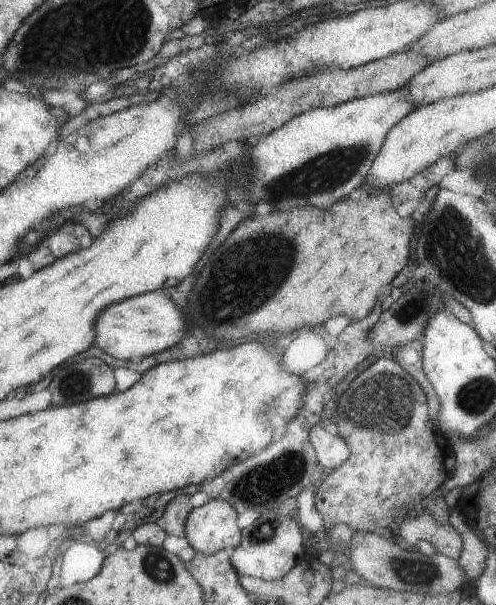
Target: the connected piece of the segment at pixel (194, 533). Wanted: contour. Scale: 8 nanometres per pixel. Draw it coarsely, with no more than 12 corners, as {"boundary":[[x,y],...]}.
{"boundary":[[211,498],[191,509],[184,536],[210,555],[240,541],[235,509]]}

